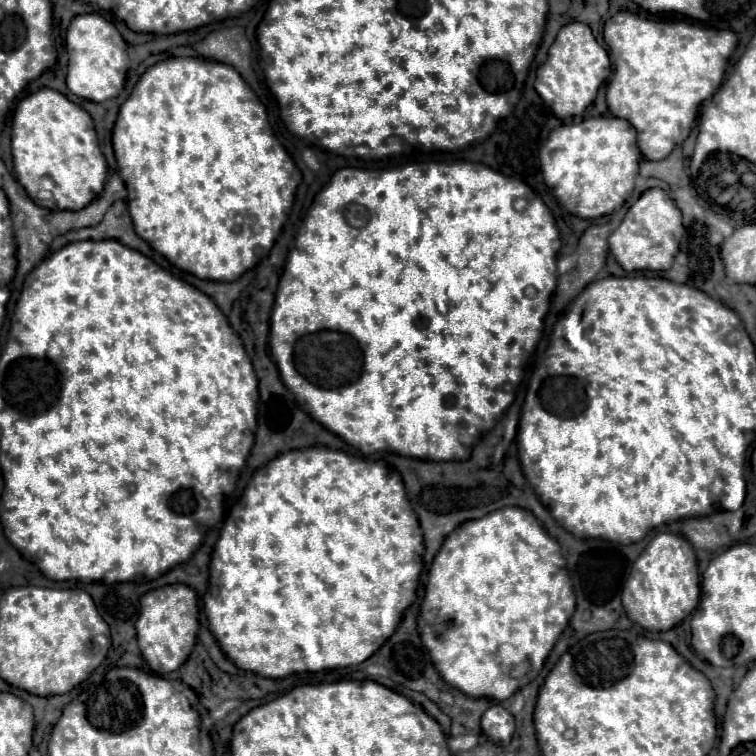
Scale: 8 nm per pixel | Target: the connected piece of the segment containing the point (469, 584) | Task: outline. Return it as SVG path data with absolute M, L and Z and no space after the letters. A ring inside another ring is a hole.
M503 507L499 511L493 511L481 519L473 519L467 523L461 523L451 535L447 535L445 543L441 545L439 553L433 559L433 565L429 569L429 581L425 587L425 599L421 605L421 613L417 619L417 627L423 639L423 645L427 647L437 671L441 673L441 677L451 685L457 687L459 691L463 691L465 695L471 697L489 697L495 701L503 701L509 699L515 691L519 691L521 687L525 687L531 679L537 677L537 673L541 671L549 651L553 649L555 641L559 639L559 635L563 633L563 629L567 627L571 615L575 611L575 593L571 587L571 579L565 567L565 559L561 555L561 547L559 543L541 527L541 523L535 519L535 515L531 511L519 509L519 507Z

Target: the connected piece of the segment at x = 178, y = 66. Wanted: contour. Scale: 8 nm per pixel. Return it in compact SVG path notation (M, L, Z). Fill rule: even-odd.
M171 57L167 61L155 63L149 67L141 79L137 81L131 97L121 105L117 121L113 125L113 151L119 165L119 175L125 181L127 187L127 205L129 213L133 217L133 225L139 237L143 237L157 253L167 257L175 267L189 271L197 275L199 279L211 279L211 281L235 281L239 275L243 275L247 269L257 265L263 257L269 255L277 233L285 224L287 213L293 205L295 189L301 181L301 171L293 163L293 159L287 155L283 145L273 135L273 129L267 119L267 111L263 103L257 99L257 95L251 91L251 87L245 83L245 79L235 71L235 67L211 59L197 59L197 57Z

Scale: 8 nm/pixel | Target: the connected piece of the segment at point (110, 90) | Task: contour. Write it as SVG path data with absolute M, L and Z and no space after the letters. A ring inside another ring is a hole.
M97 13L77 15L67 29L65 45L69 53L67 87L73 95L101 103L121 93L129 67L129 57L127 57L127 43L123 41L123 37L119 35L117 27L111 21L107 21L103 15Z

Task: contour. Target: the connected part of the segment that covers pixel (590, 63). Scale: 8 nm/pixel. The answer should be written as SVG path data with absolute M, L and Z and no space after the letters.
M567 23L561 27L555 43L549 49L547 61L537 69L535 91L551 107L559 119L579 117L593 103L599 85L609 77L611 63L607 51L595 41L585 23Z

